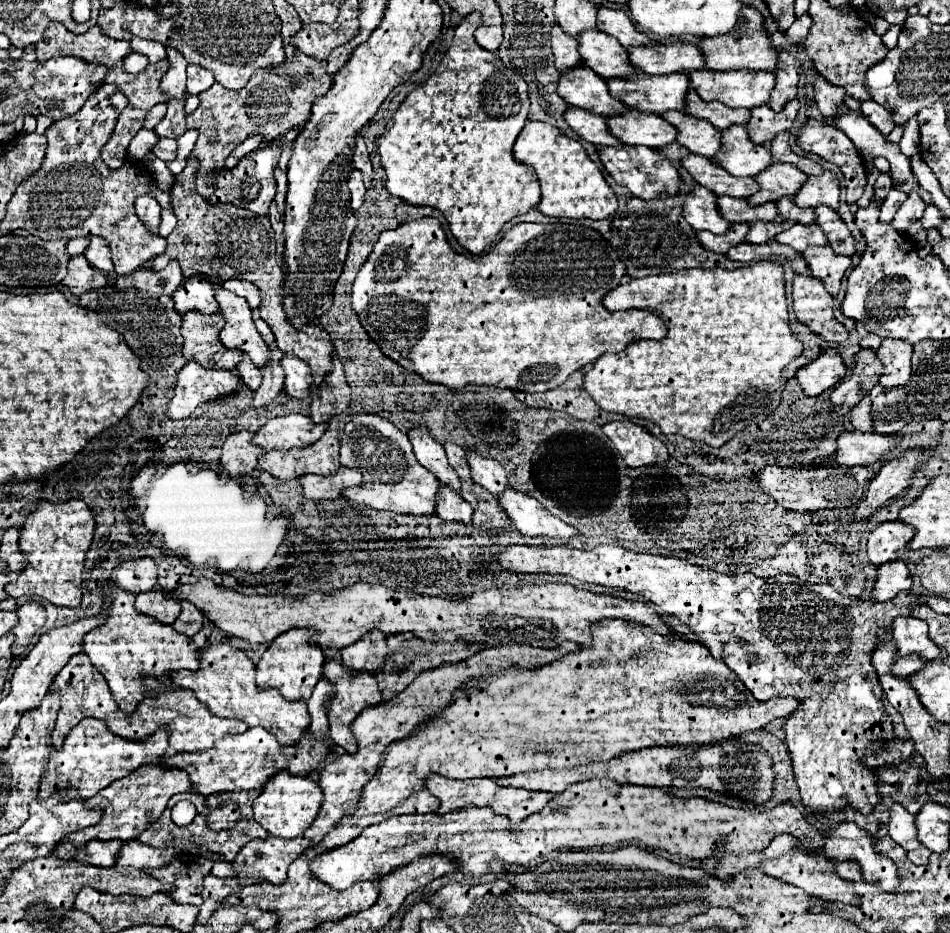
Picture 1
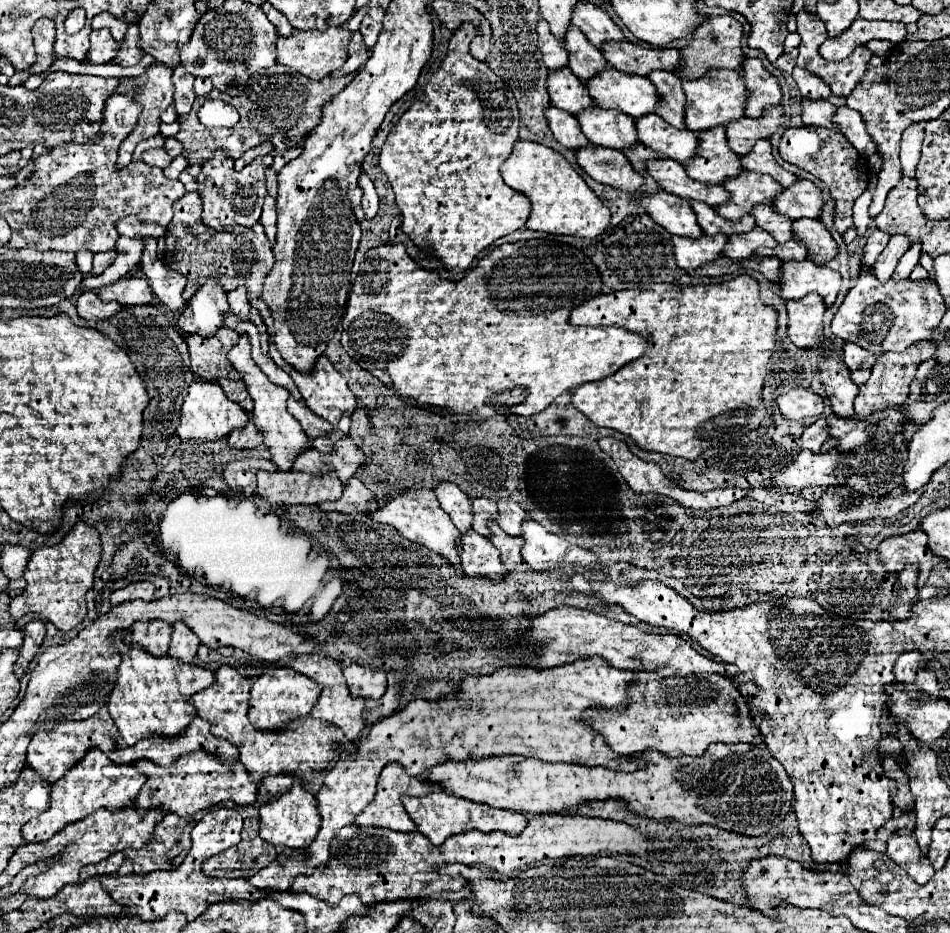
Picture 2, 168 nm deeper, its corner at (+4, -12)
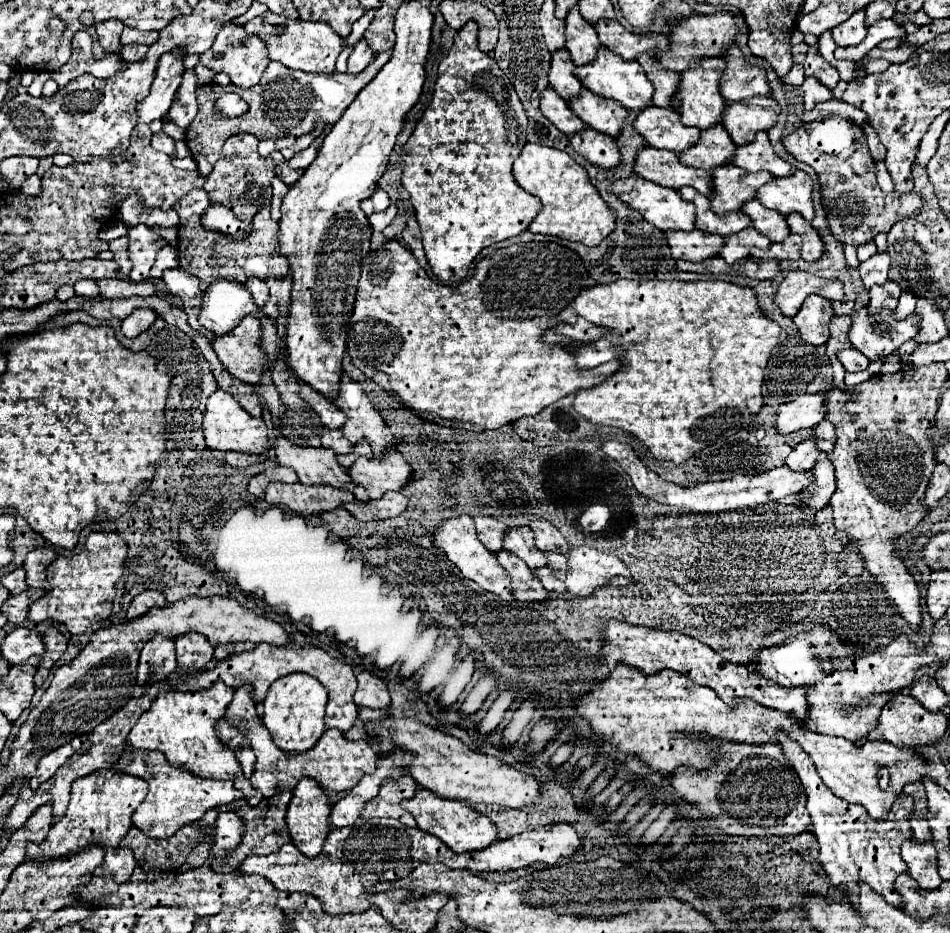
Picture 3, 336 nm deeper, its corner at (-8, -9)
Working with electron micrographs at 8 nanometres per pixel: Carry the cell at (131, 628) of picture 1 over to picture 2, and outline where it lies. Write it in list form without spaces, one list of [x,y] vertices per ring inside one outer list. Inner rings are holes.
[[[112,637],[120,645],[122,663],[118,669],[118,685],[114,687],[108,711],[114,719],[126,745],[136,745],[142,739],[150,737],[178,737],[186,731],[190,721],[198,715],[192,707],[190,697],[198,691],[208,689],[214,683],[214,673],[202,667],[192,667],[172,657],[148,657],[138,645],[128,645],[124,637]]]

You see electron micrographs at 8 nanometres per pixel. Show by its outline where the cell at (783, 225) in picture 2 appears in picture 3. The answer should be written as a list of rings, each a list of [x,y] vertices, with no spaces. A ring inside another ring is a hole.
[[[758,200],[746,202],[740,210],[744,214],[748,214],[752,218],[752,226],[758,232],[762,232],[764,236],[768,236],[772,242],[782,242],[784,238],[788,238],[790,230],[788,230],[788,224],[784,222],[784,216],[780,212],[766,208]]]

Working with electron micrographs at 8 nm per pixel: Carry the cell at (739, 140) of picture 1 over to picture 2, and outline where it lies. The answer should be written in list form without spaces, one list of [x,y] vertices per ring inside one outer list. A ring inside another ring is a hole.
[[[724,127],[698,133],[698,149],[692,161],[684,165],[688,177],[702,183],[722,183],[728,177],[736,177],[740,169],[740,157],[728,149]]]

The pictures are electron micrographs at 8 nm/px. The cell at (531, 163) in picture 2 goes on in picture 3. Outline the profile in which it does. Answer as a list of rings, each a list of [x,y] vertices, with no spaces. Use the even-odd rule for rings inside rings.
[[[528,142],[514,162],[514,178],[526,192],[538,196],[542,202],[542,210],[530,224],[530,232],[582,242],[584,246],[598,246],[614,230],[614,210],[592,186],[588,172],[566,152]]]

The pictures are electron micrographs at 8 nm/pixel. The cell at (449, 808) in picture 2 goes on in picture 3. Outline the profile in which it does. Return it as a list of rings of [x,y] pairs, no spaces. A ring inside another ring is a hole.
[[[418,788],[414,798],[408,798],[402,802],[402,808],[406,808],[418,822],[418,828],[438,836],[444,844],[448,844],[448,848],[452,848],[454,852],[468,852],[468,850],[480,850],[490,846],[492,842],[496,842],[498,838],[498,826],[486,816],[476,812],[474,808],[470,808],[464,802],[458,800],[446,800],[446,798],[438,798],[436,794],[432,794],[432,790],[424,790]]]

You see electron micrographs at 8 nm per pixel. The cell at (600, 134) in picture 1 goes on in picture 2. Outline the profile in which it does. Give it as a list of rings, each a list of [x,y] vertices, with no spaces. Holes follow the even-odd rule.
[[[548,107],[544,111],[544,117],[548,121],[548,127],[550,131],[554,133],[554,139],[558,143],[562,143],[564,147],[568,149],[578,149],[578,147],[584,147],[588,145],[588,139],[584,137],[584,133],[580,131],[580,125],[576,121],[574,115],[558,109],[558,107]]]

